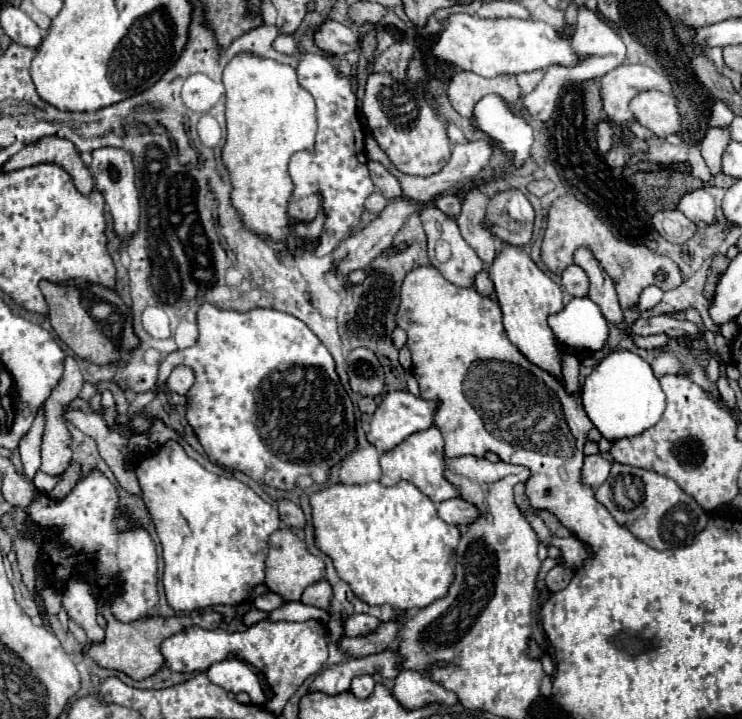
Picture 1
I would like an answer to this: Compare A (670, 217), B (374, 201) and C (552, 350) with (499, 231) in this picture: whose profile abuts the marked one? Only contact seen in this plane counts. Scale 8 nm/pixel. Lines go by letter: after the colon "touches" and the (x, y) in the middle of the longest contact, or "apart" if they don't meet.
A: apart
B: apart
C: touches (512, 244)

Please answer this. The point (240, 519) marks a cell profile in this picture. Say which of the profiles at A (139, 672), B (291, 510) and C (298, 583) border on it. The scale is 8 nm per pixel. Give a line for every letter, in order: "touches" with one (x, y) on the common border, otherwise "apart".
A: touches (195, 611)
B: touches (278, 514)
C: touches (267, 554)

